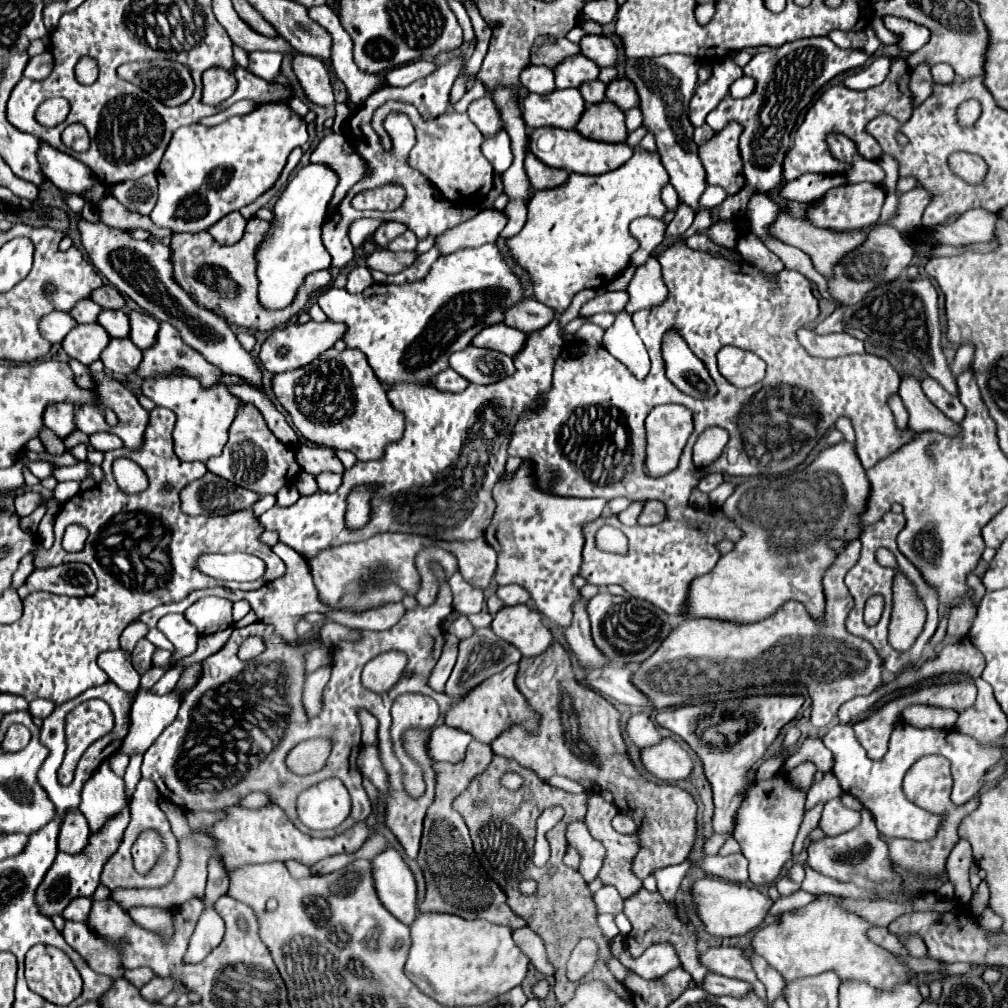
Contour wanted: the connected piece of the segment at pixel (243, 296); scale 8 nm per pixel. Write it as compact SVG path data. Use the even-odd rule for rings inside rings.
M250 218L244 230L244 236L240 242L232 244L232 246L224 246L218 244L208 232L198 232L198 234L172 234L170 240L170 262L174 268L174 280L180 288L184 288L184 292L188 292L188 296L200 304L202 308L214 312L216 316L220 316L226 322L244 326L248 330L254 332L268 332L278 328L280 324L288 322L292 316L296 316L310 300L310 296L322 288L326 288L330 284L330 272L328 270L320 270L320 272L312 272L312 276L308 276L308 280L304 280L296 300L280 310L280 312L268 312L266 308L260 306L258 296L256 296L256 288L258 288L258 280L256 280L256 258L254 252L260 244L260 240L268 234L268 222L260 220L260 218ZM214 270L224 270L226 278L232 282L232 296L222 296L222 290L218 286L222 286L216 276Z

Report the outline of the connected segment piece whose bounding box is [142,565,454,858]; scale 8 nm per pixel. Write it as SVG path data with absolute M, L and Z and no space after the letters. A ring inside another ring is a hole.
M436 565L432 569L440 584L436 602L432 606L428 608L416 606L414 610L408 610L394 628L384 632L364 630L360 642L342 642L336 646L332 680L324 690L324 708L322 714L312 720L308 716L304 718L304 706L302 706L302 684L306 680L304 654L310 650L310 644L300 642L298 648L292 648L276 636L272 626L266 626L262 622L250 624L246 628L234 628L228 642L216 654L208 656L202 662L202 674L198 682L190 688L190 692L182 696L180 712L174 724L168 726L156 740L156 744L152 744L152 748L144 754L142 776L150 778L156 784L161 796L190 812L224 810L226 806L238 804L240 796L246 798L250 792L256 790L268 792L272 796L272 802L280 804L280 808L288 812L290 820L308 834L312 834L312 830L308 830L296 814L298 794L318 784L320 780L338 776L352 796L352 812L338 828L338 834L342 834L344 830L352 828L356 822L364 820L370 814L370 802L366 792L362 790L362 776L356 766L358 752L362 748L358 710L364 708L378 718L380 722L378 732L390 732L390 702L392 702L394 704L392 740L396 756L392 756L392 760L382 760L392 788L390 796L386 796L386 824L396 834L406 854L410 858L416 858L422 838L422 820L426 816L428 806L434 802L436 772L434 772L434 782L424 784L424 774L420 764L414 762L405 752L404 732L408 728L422 728L422 730L434 728L436 720L440 718L440 710L442 710L440 722L444 722L444 714L452 708L454 702L444 692L434 692L428 686L428 676L434 664L438 662L444 646L440 624L453 610L453 597L450 586L445 581L444 571ZM250 636L260 636L266 644L266 652L260 654L256 660L244 662L238 658L238 648ZM388 650L404 652L408 656L406 670L412 673L410 678L402 678L392 688L392 700L390 692L374 694L370 690L362 690L360 682L360 674L366 662ZM406 692L420 692L420 694L406 694ZM436 702L440 704L440 708ZM308 738L328 738L332 742L332 752L330 758L326 760L326 766L320 772L298 776L290 772L284 760L286 754L296 744ZM398 759L404 764L404 772ZM404 784L408 784L408 792L412 792L414 796L420 796L424 788L426 792L420 798L412 798L404 790Z

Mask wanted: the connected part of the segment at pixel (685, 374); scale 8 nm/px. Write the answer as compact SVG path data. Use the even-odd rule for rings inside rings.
M676 330L664 334L662 354L666 376L678 390L692 398L716 394L716 386L708 374L708 368L700 358L694 356L694 352L688 348L688 344L684 344L684 338Z

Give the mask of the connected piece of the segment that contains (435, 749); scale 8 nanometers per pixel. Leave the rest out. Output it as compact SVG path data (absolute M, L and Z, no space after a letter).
M446 724L438 726L428 742L430 756L436 762L460 762L466 756L466 748L472 736L458 728L450 728Z

